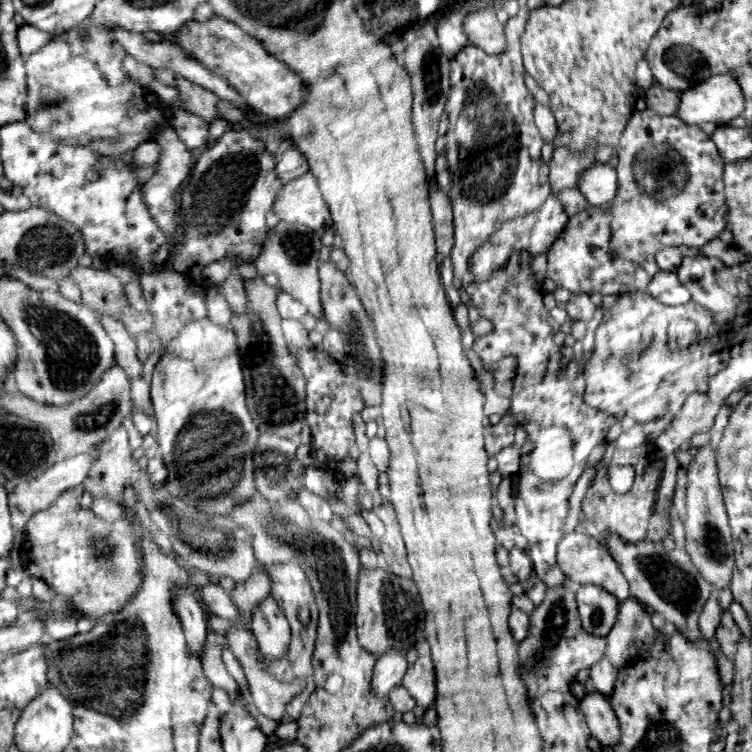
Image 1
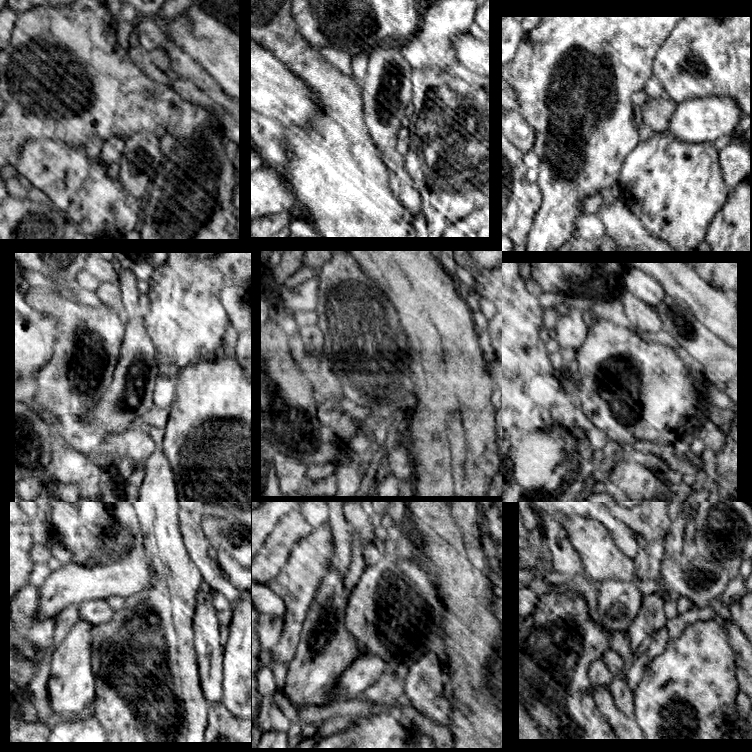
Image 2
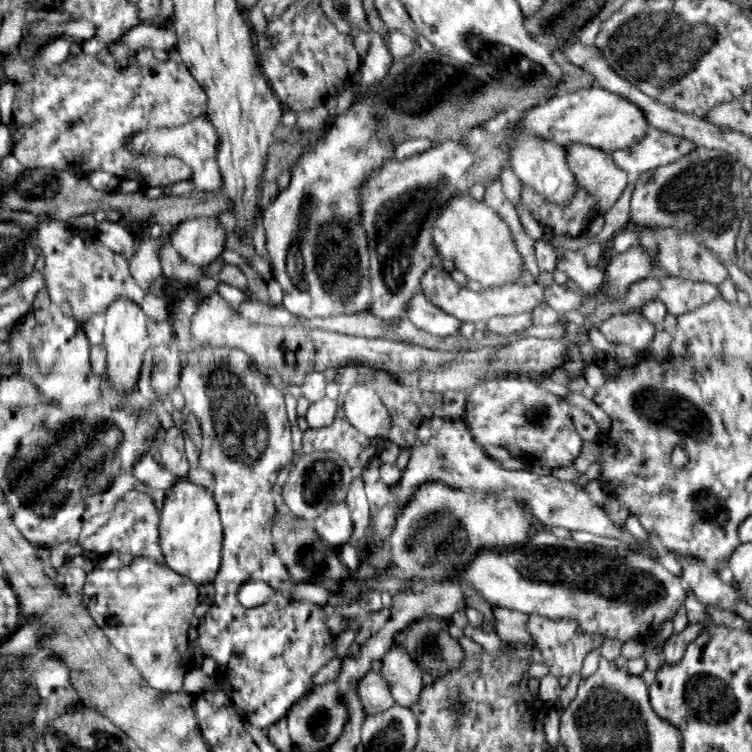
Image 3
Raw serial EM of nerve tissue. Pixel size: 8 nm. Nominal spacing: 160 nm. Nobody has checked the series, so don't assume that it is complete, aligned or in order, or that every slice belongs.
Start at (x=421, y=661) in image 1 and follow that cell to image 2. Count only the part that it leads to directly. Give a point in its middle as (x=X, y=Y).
(x=424, y=687)

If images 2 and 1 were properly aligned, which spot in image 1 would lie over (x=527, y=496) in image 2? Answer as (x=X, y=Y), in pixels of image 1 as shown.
(x=537, y=487)

